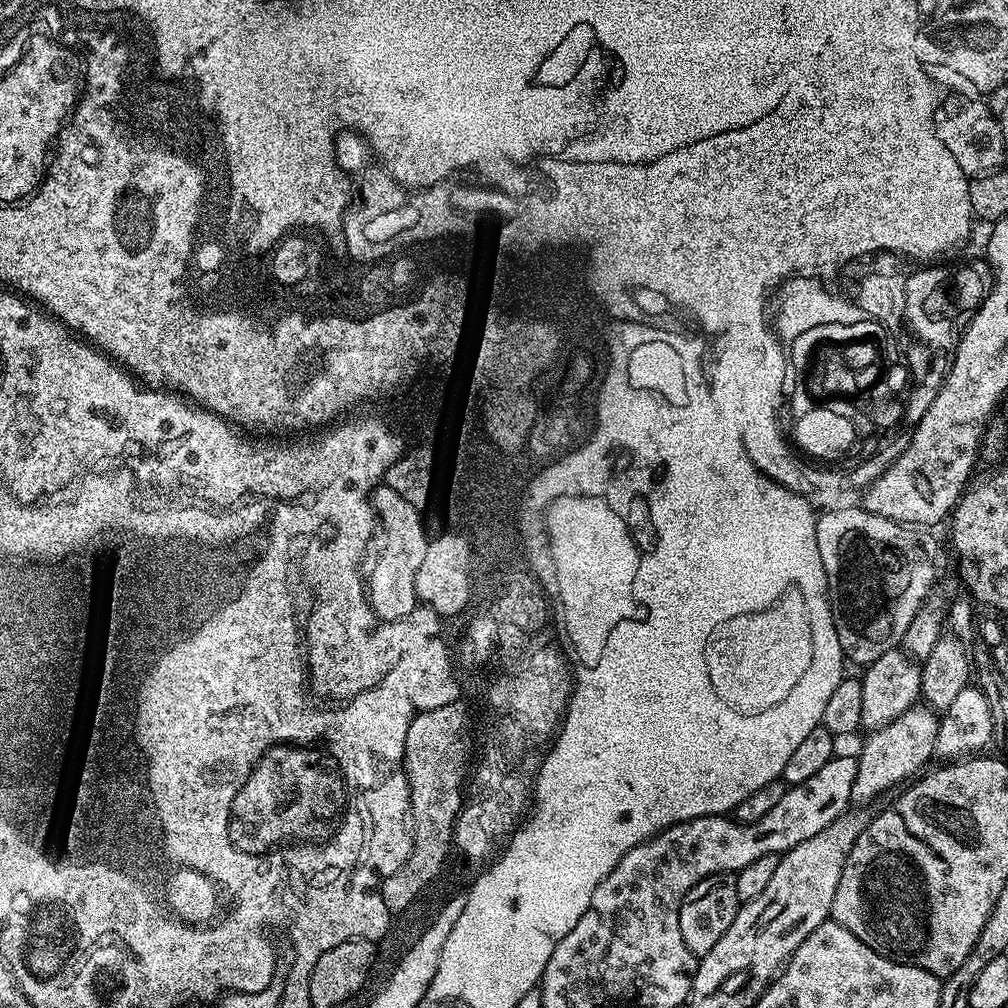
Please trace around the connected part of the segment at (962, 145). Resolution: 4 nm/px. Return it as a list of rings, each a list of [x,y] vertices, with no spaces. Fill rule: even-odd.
[[[952,86],[945,87],[943,90],[945,92],[942,92],[942,96],[945,96],[945,100],[942,100],[942,107],[938,112],[938,131],[946,150],[954,154],[958,166],[962,166],[962,170],[969,178],[999,169],[1003,165],[1000,163],[1004,160],[1006,137],[1000,129],[999,119],[988,109],[988,104],[984,101],[987,99],[976,94],[967,96],[964,92],[958,92],[962,90]]]

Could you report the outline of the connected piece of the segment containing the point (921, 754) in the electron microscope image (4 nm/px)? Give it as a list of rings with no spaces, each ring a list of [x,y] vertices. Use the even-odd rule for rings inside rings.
[[[914,706],[906,710],[906,714],[894,718],[894,722],[890,722],[884,728],[875,729],[869,735],[872,737],[865,742],[864,749],[858,752],[858,774],[852,791],[852,804],[868,804],[875,796],[890,791],[895,784],[903,785],[911,781],[921,771],[919,768],[928,759],[933,759],[939,724],[937,713],[933,709]]]

